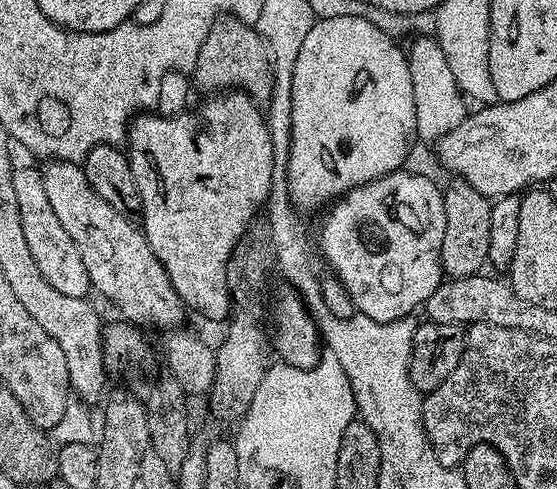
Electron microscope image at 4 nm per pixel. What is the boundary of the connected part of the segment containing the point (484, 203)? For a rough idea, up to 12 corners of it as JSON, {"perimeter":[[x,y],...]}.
{"perimeter":[[444,185],[441,270],[458,280],[486,267],[490,197]]}

